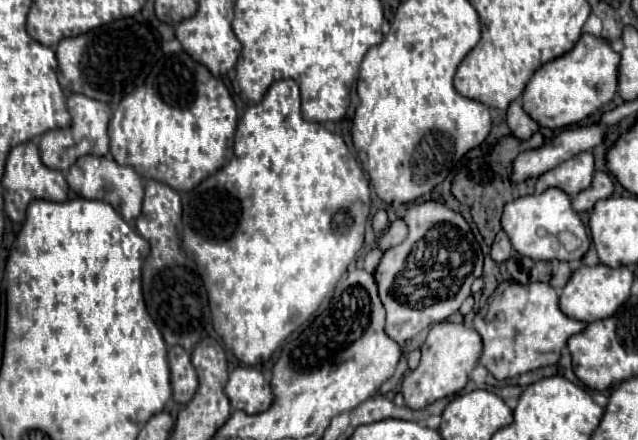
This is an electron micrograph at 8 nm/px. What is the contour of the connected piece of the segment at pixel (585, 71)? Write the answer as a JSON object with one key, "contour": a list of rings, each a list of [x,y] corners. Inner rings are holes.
{"contour":[[[582,34],[572,50],[542,64],[532,74],[522,94],[522,108],[534,122],[550,130],[582,122],[612,102],[618,90],[618,64],[620,54],[616,54],[606,40]]]}

